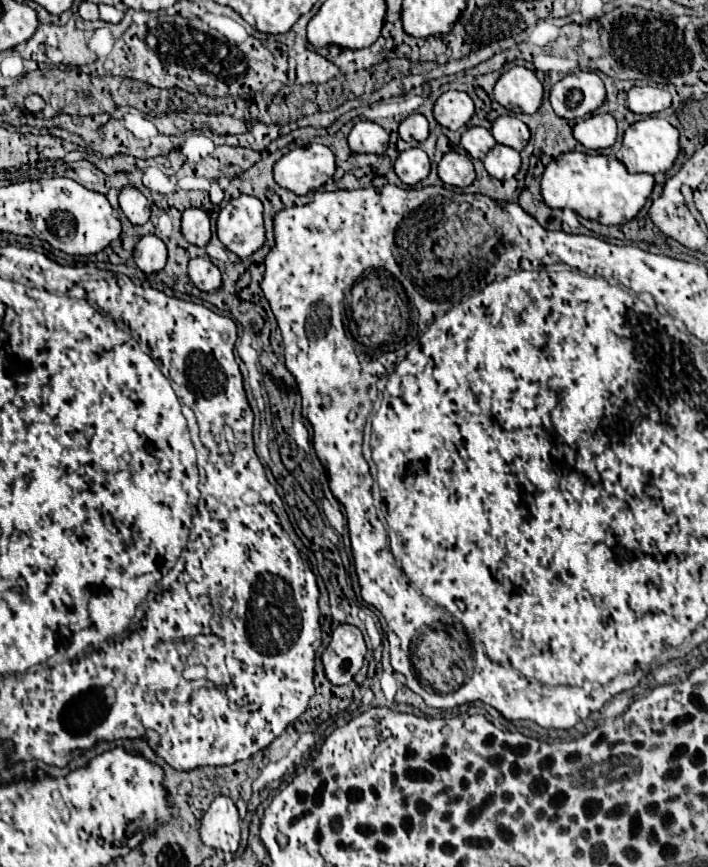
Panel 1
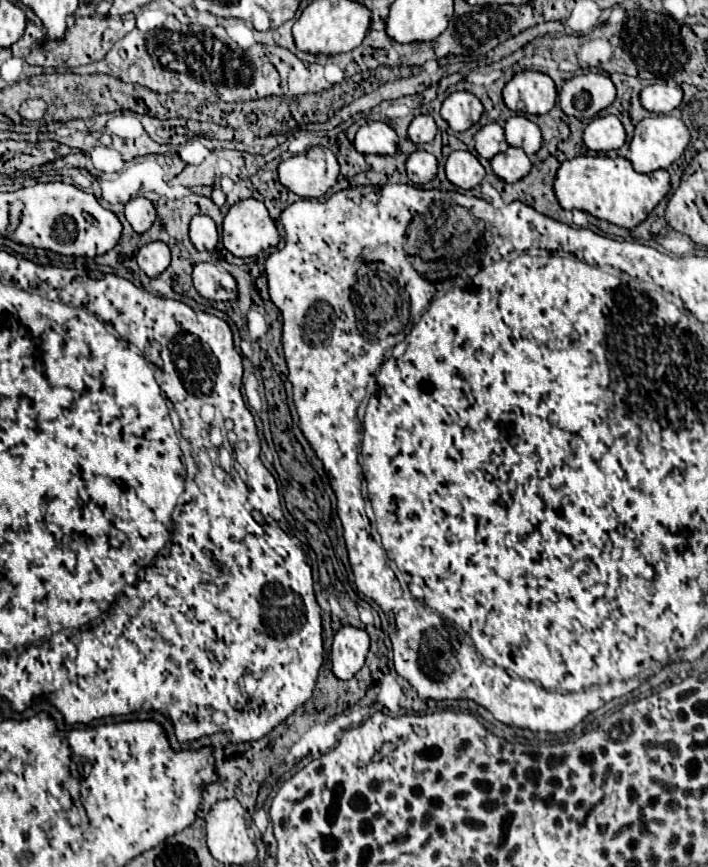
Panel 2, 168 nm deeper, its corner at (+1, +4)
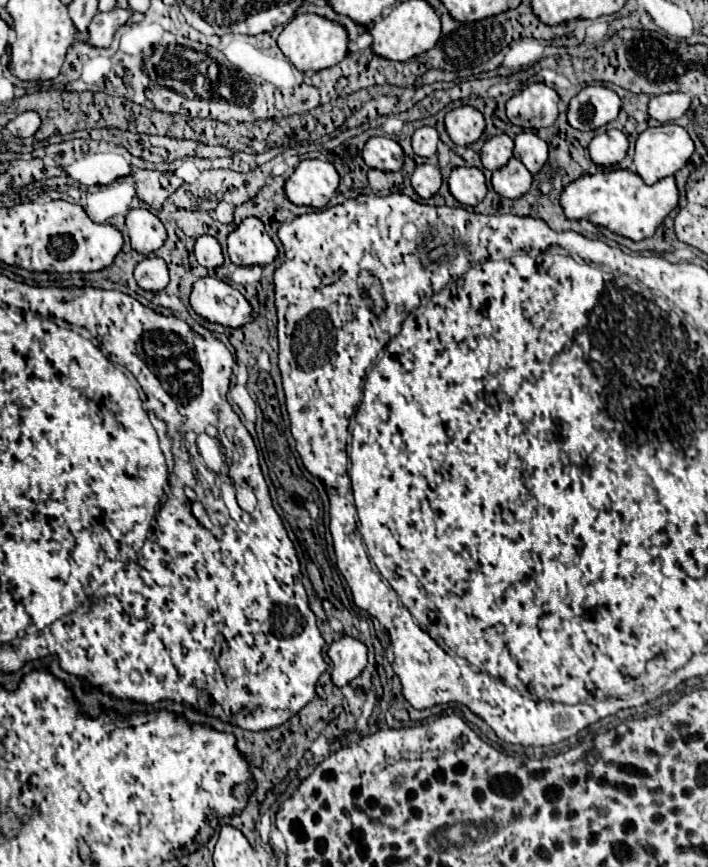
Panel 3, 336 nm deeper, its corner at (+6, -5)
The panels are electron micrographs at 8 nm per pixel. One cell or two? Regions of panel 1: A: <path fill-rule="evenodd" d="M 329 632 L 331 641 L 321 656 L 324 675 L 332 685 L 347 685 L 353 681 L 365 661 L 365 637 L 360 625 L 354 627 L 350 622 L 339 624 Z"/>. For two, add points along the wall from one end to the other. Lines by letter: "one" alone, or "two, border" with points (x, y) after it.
A: one

